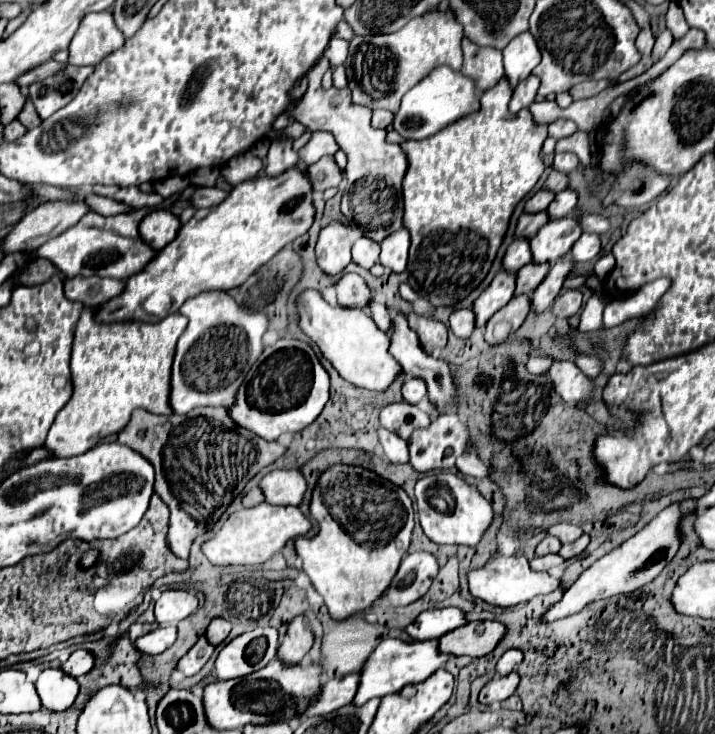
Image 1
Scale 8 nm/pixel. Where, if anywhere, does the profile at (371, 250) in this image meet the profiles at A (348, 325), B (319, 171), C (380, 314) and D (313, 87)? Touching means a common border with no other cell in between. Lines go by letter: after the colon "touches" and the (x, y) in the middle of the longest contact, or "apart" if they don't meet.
A: apart
B: apart
C: apart
D: touches (370, 238)

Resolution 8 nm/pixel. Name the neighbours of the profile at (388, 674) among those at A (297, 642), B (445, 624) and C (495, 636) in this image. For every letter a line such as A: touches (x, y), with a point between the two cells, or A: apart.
A: apart
B: touches (425, 640)
C: touches (442, 651)

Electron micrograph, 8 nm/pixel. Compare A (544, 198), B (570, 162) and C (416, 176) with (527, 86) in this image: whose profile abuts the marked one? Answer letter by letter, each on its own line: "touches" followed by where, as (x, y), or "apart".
A: apart
B: apart
C: touches (508, 105)

